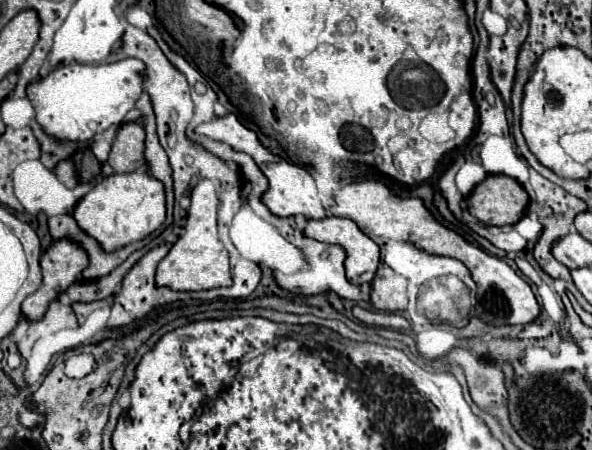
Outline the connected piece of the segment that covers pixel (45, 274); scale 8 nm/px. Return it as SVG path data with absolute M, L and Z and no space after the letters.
M68 238L56 240L40 258L42 266L42 286L24 298L22 314L28 320L42 318L48 302L58 298L70 284L74 284L82 270L88 266L88 254L78 242L70 242Z

